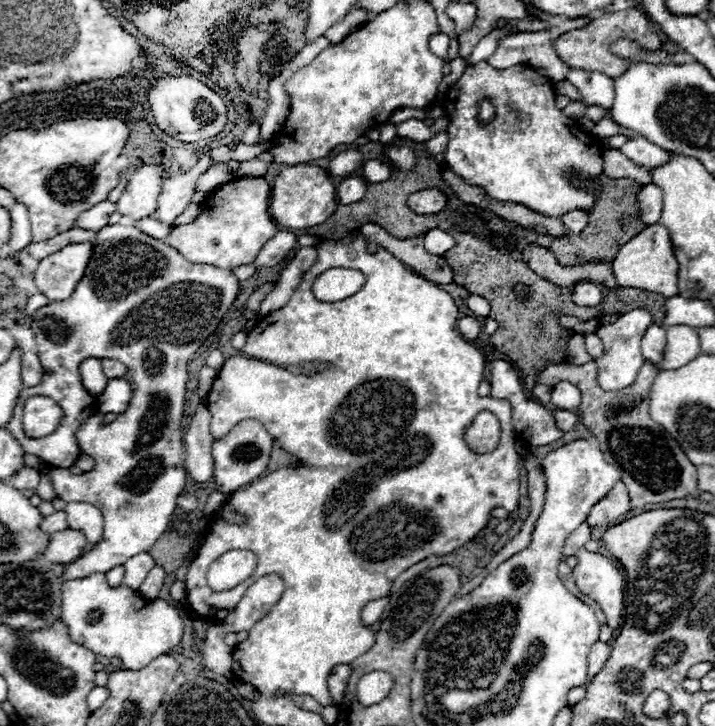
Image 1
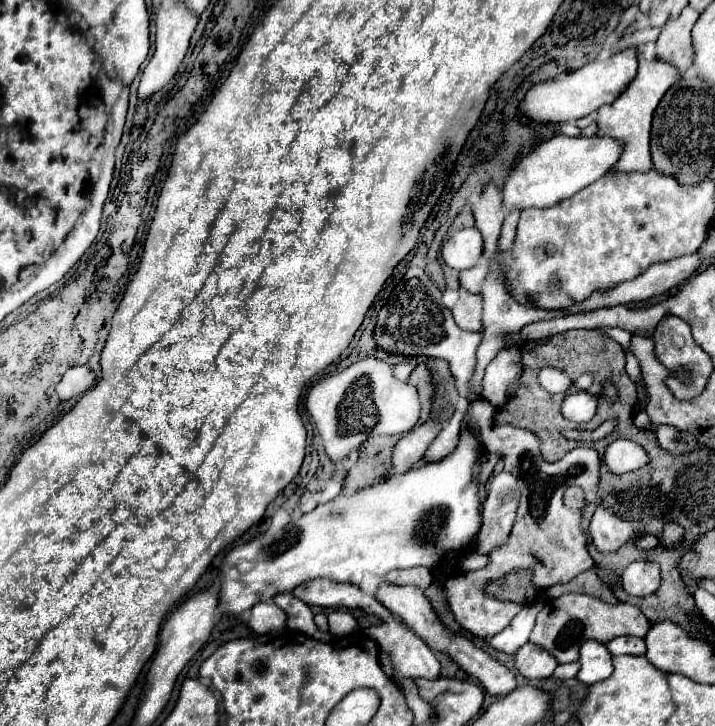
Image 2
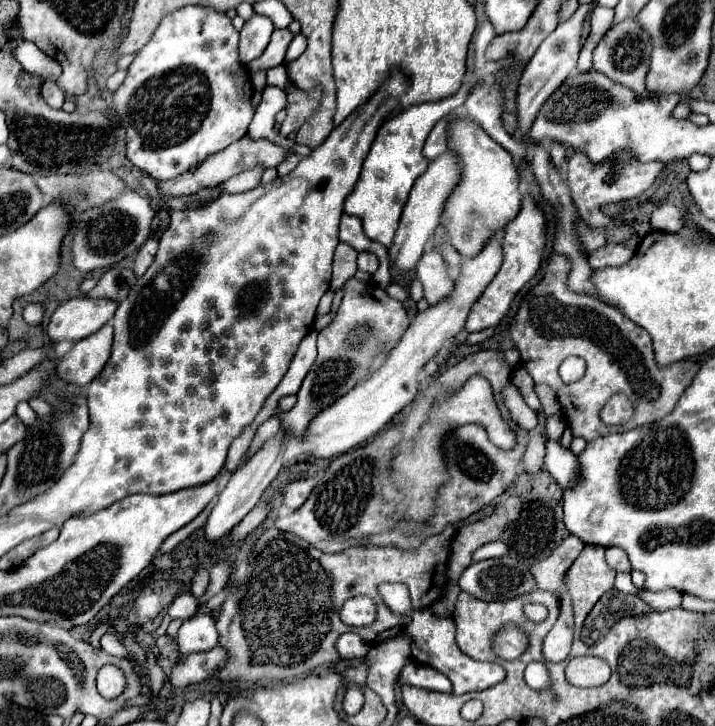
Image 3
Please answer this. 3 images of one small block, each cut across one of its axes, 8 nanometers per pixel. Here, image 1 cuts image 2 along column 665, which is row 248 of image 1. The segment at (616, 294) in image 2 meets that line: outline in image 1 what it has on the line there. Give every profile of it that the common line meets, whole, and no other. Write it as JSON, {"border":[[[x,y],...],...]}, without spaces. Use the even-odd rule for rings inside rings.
{"border":[[[278,232],[262,246],[260,254],[254,260],[254,266],[256,268],[272,268],[272,266],[280,264],[294,246],[296,246],[296,236],[292,232]]]}

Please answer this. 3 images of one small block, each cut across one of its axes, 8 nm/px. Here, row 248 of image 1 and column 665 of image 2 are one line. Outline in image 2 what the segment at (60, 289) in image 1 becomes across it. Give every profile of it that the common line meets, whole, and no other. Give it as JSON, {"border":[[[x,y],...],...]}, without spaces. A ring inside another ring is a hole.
{"border":[[[638,46],[636,58],[638,58],[638,72],[632,84],[628,84],[612,104],[604,104],[598,110],[598,136],[608,136],[622,144],[622,154],[610,172],[648,172],[652,168],[650,146],[648,146],[652,112],[656,110],[664,92],[680,78],[678,68],[670,62],[658,60],[652,48]]]}

